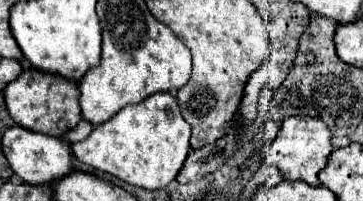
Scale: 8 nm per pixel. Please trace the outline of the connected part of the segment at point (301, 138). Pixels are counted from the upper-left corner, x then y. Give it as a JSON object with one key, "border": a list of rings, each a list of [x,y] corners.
{"border":[[[288,117],[282,123],[282,129],[274,143],[268,147],[266,163],[274,165],[284,179],[302,179],[310,185],[318,185],[318,173],[326,167],[326,161],[332,153],[332,143],[330,143],[330,131],[328,127],[314,117]]]}

